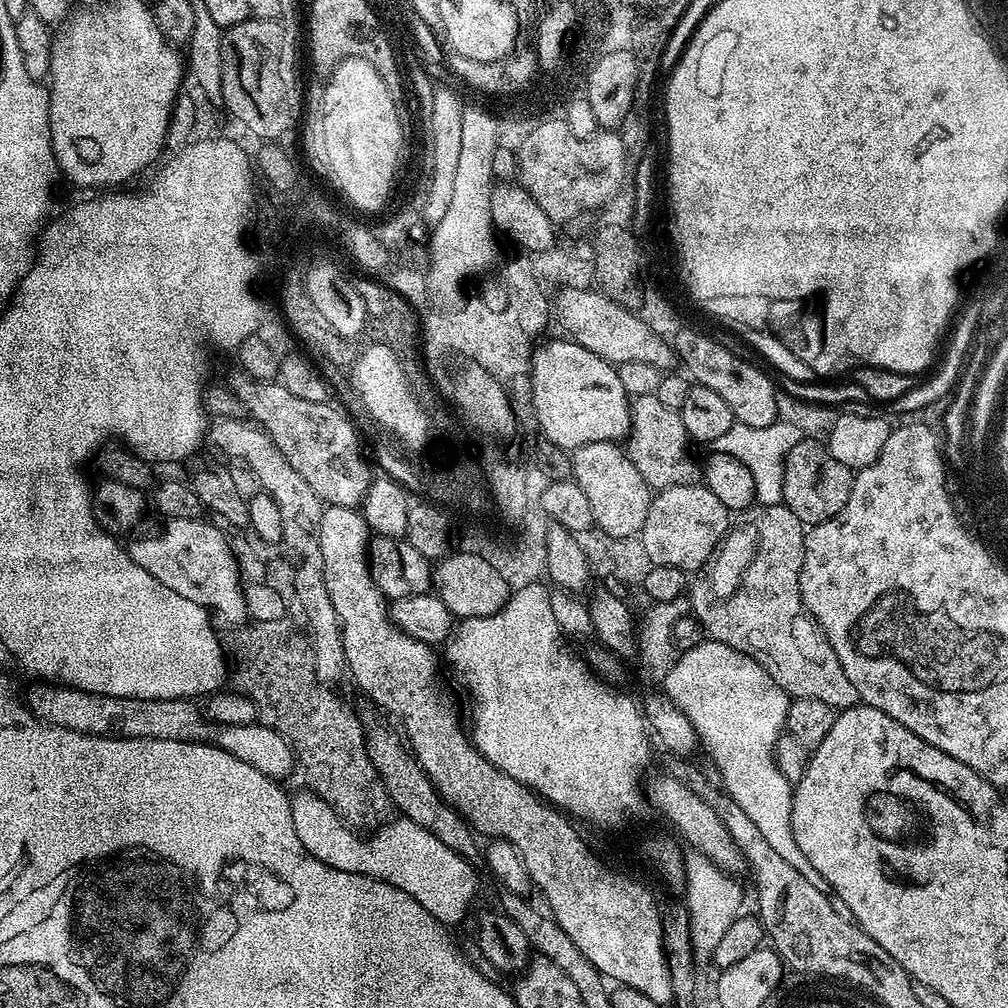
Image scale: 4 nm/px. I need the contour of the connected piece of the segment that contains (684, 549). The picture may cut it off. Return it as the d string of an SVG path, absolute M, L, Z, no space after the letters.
M703 483L690 486L670 486L659 489L648 507L646 522L641 526L638 537L653 564L674 566L686 574L695 573L720 546L721 540L730 531L730 513Z

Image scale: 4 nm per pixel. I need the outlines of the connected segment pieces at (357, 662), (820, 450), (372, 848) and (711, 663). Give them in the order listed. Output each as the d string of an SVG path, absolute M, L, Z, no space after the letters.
M340 505L325 507L320 523L322 570L326 594L330 594L334 614L340 619L342 646L355 687L377 707L403 721L416 746L413 754L424 762L422 769L444 800L454 806L475 831L477 828L478 831L485 832L488 838L508 840L525 864L535 891L538 890L544 895L551 917L600 975L609 981L617 980L614 981L617 985L641 991L654 1003L666 1000L671 986L670 975L665 972L664 967L664 963L668 961L668 952L664 947L664 928L656 923L656 913L648 893L641 891L636 884L609 875L600 868L600 864L593 860L589 841L576 833L577 825L563 811L545 802L522 782L510 778L510 774L498 770L498 766L494 766L477 750L469 733L460 732L460 724L456 721L451 706L444 704L443 698L440 697L440 688L436 685L438 656L437 653L436 656L432 653L435 652L433 645L410 638L410 634L403 632L392 621L389 601L372 580L368 567L369 541L370 529L356 508Z
M801 438L798 446L784 456L784 477L782 478L782 503L793 512L805 526L821 524L829 520L850 498L854 479L853 469L842 466L838 458L829 454L827 447L816 440Z
M297 818L294 822L294 834L298 834L298 842L302 842L302 846L306 846L306 850L314 858L318 858L318 862L326 862L326 866L334 866L334 870L362 874L386 882L390 886L398 886L398 890L406 890L406 894L410 894L410 898L414 898L414 902L418 902L418 906L422 906L422 910L430 913L439 924L453 926L452 924L458 923L467 914L468 907L476 896L476 872L467 864L469 861L444 846L430 830L423 829L412 820L389 819L385 823L384 832L381 832L376 840L371 840L371 843L353 840L353 835L347 830L339 833L340 840L312 840L314 829L302 818Z
M704 638L701 644L696 644L685 652L683 649L677 655L674 666L662 677L662 684L663 695L672 700L674 706L678 706L678 710L682 710L682 714L686 714L686 718L694 726L697 741L708 751L713 764L711 767L718 773L724 789L728 791L730 798L734 798L734 802L738 802L738 806L742 806L742 810L746 810L747 816L758 826L762 838L766 838L766 842L770 842L777 854L786 858L786 862L790 862L790 866L794 866L794 870L798 870L802 878L808 879L816 889L831 893L830 882L826 882L826 878L822 878L822 874L818 874L818 870L810 866L810 858L802 854L794 838L794 788L786 778L782 778L772 757L776 740L785 731L784 723L790 699L788 693L782 690L782 686L778 686L778 682L774 682L774 678L770 678L770 674L766 674L762 666L758 666L758 662L754 662L754 658L742 654L742 650L734 650L734 646L726 646L711 638Z

